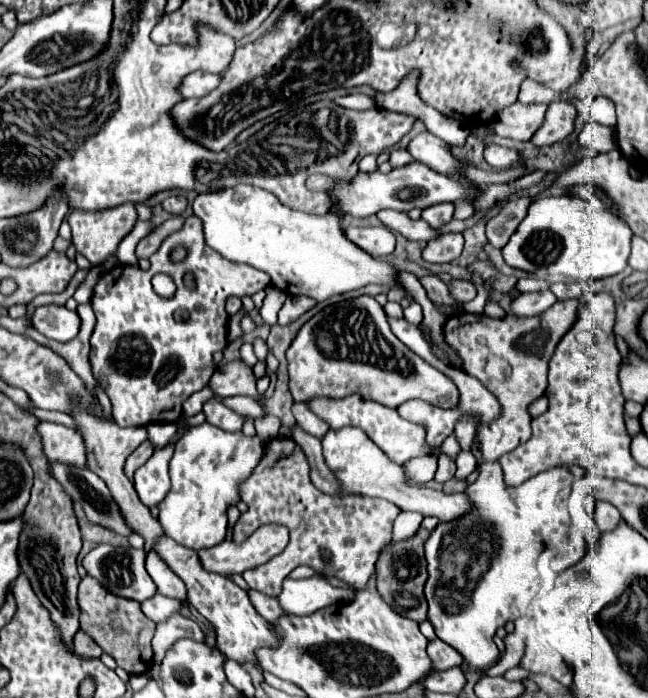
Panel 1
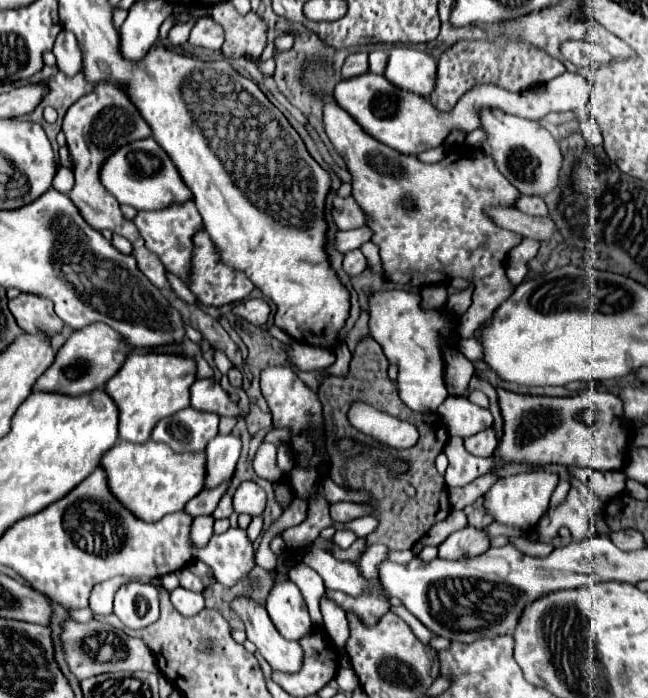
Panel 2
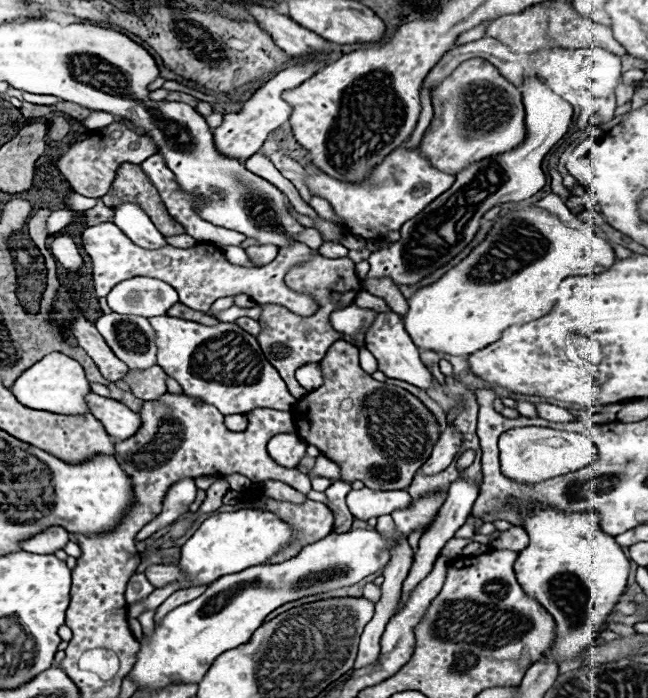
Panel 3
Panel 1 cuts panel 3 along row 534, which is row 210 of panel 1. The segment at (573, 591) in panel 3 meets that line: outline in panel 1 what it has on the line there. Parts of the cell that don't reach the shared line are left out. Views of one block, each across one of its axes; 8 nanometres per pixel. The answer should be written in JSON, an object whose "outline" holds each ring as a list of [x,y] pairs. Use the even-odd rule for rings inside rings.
{"outline":[[[568,194],[546,196],[530,204],[526,218],[520,222],[510,242],[504,246],[502,254],[508,266],[536,274],[540,278],[562,274],[572,280],[594,280],[620,274],[626,268],[630,256],[630,240],[632,240],[632,230],[628,228],[628,224],[618,216],[614,216],[600,198],[582,200],[580,196],[568,196]]]}

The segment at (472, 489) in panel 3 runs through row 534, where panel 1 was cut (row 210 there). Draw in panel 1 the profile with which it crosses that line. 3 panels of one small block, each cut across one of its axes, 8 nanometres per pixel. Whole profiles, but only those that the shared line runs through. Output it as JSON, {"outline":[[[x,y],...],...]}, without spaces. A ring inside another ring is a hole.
{"outline":[[[434,204],[422,210],[422,220],[426,220],[432,228],[440,228],[442,224],[452,220],[452,214],[454,214],[452,204]]]}

